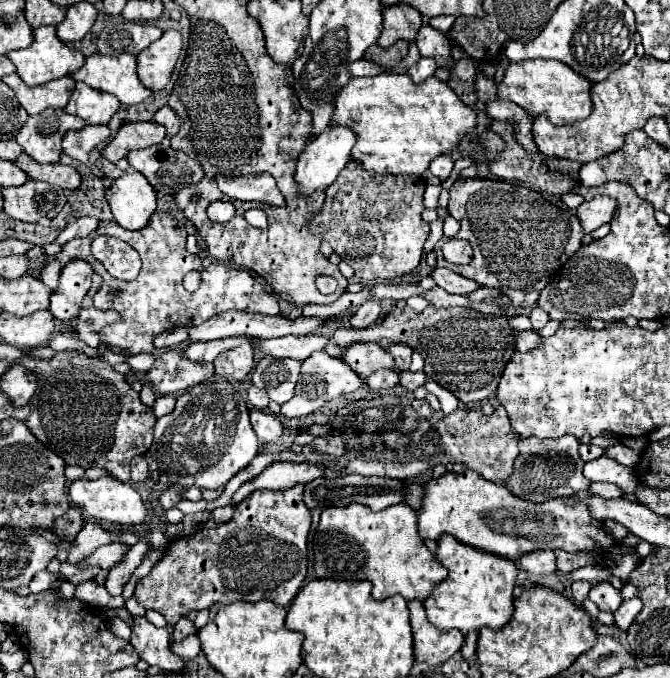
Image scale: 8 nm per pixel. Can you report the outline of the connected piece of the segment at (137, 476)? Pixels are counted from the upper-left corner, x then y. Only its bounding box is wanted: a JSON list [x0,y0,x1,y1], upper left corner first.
[131,455,149,483]

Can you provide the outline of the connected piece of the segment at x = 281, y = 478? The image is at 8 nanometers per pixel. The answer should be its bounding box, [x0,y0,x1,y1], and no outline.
[231,461,323,505]

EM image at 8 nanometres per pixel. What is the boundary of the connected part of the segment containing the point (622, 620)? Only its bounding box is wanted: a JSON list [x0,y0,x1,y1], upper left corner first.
[613,597,643,631]

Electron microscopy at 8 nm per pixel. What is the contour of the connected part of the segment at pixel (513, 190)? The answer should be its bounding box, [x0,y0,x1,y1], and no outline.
[435,177,585,307]

